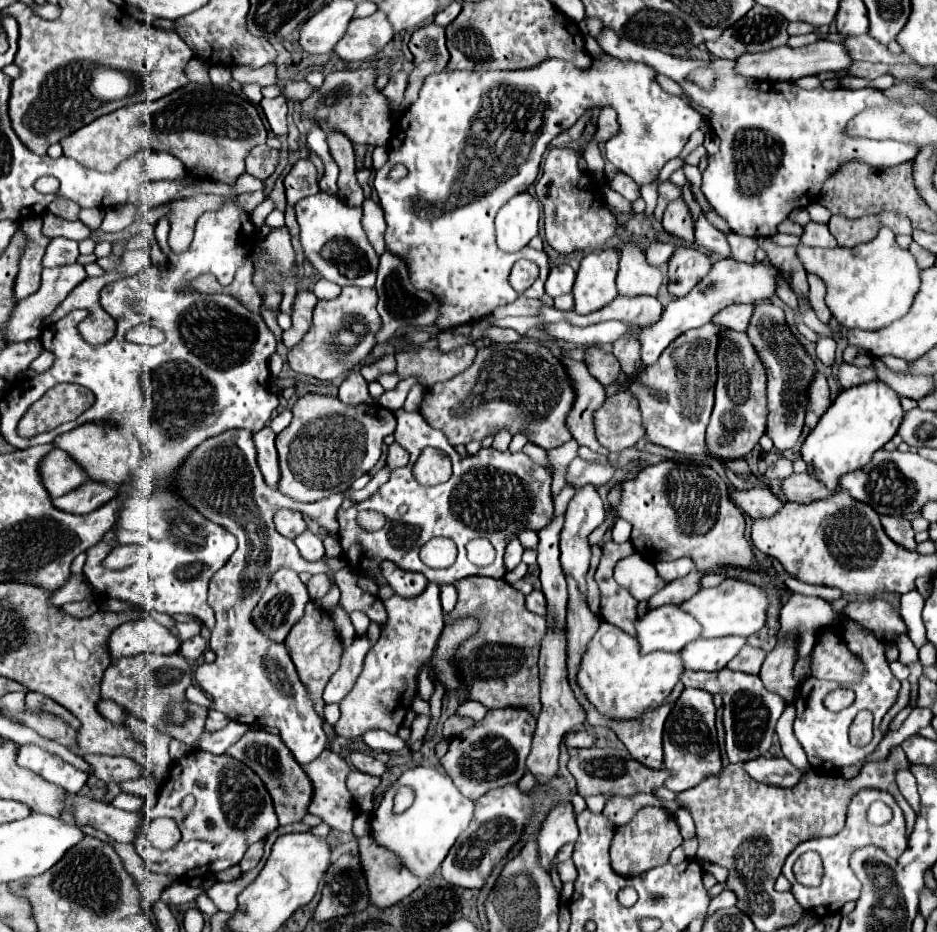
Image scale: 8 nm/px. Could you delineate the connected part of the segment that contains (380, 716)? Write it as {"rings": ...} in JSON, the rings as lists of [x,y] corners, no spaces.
{"rings":[[[428,583],[416,597],[400,597],[394,593],[384,599],[388,621],[382,625],[380,639],[370,649],[364,661],[364,669],[356,679],[352,691],[340,703],[340,721],[336,723],[336,735],[344,739],[362,737],[368,729],[384,729],[396,733],[406,711],[416,695],[416,673],[430,659],[430,653],[444,629],[444,611],[440,605],[440,587]]]}

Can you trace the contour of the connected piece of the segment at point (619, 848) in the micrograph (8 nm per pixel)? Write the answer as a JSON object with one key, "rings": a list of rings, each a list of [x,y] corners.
{"rings":[[[642,807],[630,821],[628,825],[618,827],[612,839],[610,847],[610,859],[612,859],[612,869],[622,875],[622,877],[638,877],[652,867],[664,865],[668,861],[668,855],[682,843],[682,835],[676,823],[676,817],[670,815],[662,807]]]}

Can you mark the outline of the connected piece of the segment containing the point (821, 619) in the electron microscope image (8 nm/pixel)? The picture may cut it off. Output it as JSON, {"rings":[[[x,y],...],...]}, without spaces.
{"rings":[[[792,593],[788,603],[780,611],[782,631],[778,639],[782,639],[790,629],[800,632],[798,640],[798,659],[806,657],[816,643],[816,633],[824,625],[840,627],[840,615],[832,611],[831,604],[820,597],[802,597],[800,593]]]}

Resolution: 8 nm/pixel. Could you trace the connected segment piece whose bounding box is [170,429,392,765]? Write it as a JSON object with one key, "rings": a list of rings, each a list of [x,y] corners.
{"rings":[[[228,429],[216,437],[206,439],[204,443],[198,445],[198,449],[194,449],[178,467],[178,473],[174,475],[174,479],[170,481],[170,487],[190,505],[194,507],[202,517],[210,519],[212,523],[222,525],[224,529],[228,529],[236,539],[238,539],[238,549],[234,551],[234,555],[230,557],[230,561],[226,563],[226,567],[222,571],[218,571],[212,581],[210,581],[210,591],[208,591],[208,603],[216,613],[216,627],[212,631],[212,639],[210,639],[210,649],[216,653],[216,661],[214,663],[204,663],[196,669],[196,683],[202,687],[204,693],[208,693],[214,701],[214,709],[222,711],[224,715],[228,715],[232,721],[240,721],[246,725],[254,725],[260,723],[264,727],[276,727],[280,729],[280,737],[282,741],[288,745],[288,749],[294,753],[294,757],[300,761],[300,765],[314,761],[328,745],[328,735],[324,731],[324,721],[320,715],[316,715],[314,709],[314,699],[310,695],[310,691],[306,689],[306,685],[300,681],[298,671],[284,647],[284,643],[276,643],[270,637],[266,637],[254,623],[252,623],[252,611],[258,605],[262,593],[266,591],[270,577],[282,569],[282,567],[290,567],[296,569],[298,573],[308,571],[308,573],[330,573],[330,567],[324,561],[318,563],[308,563],[300,557],[298,547],[278,535],[278,531],[274,529],[274,513],[278,509],[296,509],[302,511],[304,515],[308,515],[310,519],[314,519],[318,525],[322,527],[338,527],[338,521],[334,521],[334,513],[336,509],[342,505],[342,499],[346,495],[352,497],[352,501],[364,501],[368,495],[372,495],[380,485],[384,485],[392,475],[392,469],[382,467],[372,481],[360,489],[360,491],[346,491],[342,495],[336,493],[336,497],[326,497],[318,503],[298,503],[286,495],[282,495],[278,489],[270,489],[264,481],[262,481],[262,473],[256,465],[256,449],[252,443],[252,433],[246,429]]]}

